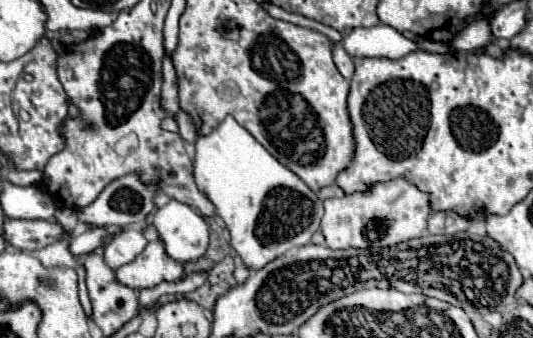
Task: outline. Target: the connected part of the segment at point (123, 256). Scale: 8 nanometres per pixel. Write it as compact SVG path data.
M125 229L125 231L117 233L117 237L113 237L113 241L109 245L105 245L105 249L103 249L105 263L111 269L119 269L119 267L131 263L141 253L141 249L145 249L145 245L147 245L147 239L143 237L141 231Z

